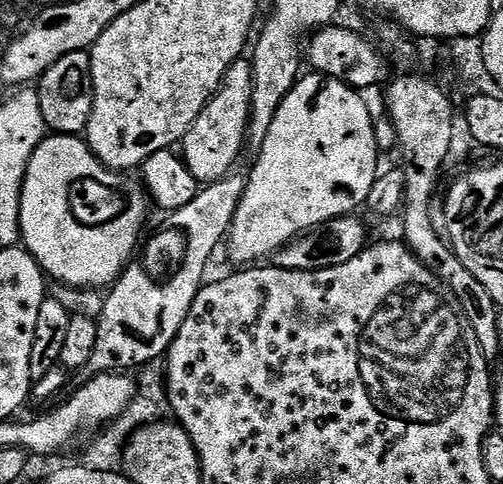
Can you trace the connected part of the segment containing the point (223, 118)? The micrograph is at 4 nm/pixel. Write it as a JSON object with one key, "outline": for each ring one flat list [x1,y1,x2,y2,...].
{"outline":[[240,59,231,64,219,92,204,107,193,127,182,139,182,161,198,182,219,181,235,168,239,154,243,151,243,138,247,136,250,115,251,63,250,60]]}

